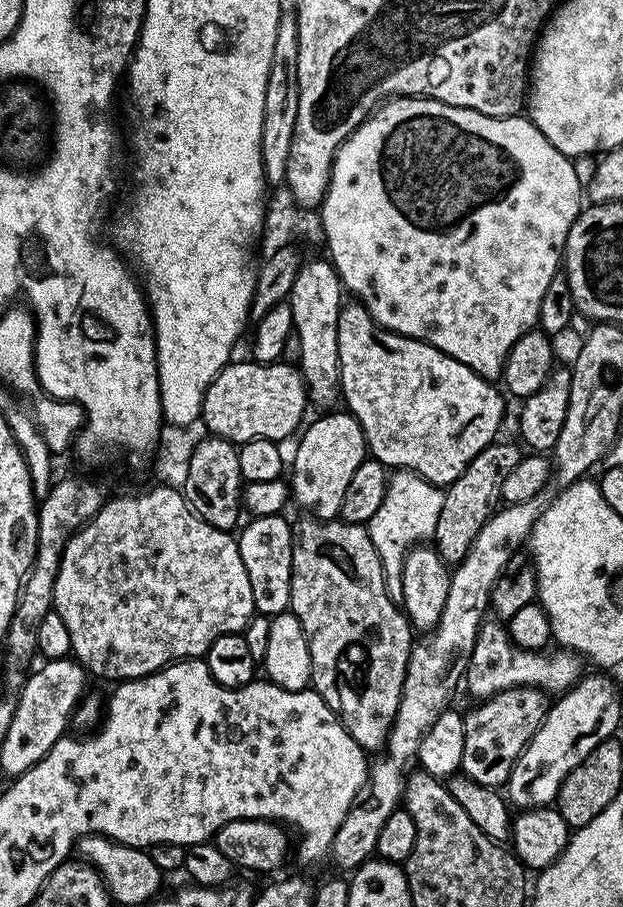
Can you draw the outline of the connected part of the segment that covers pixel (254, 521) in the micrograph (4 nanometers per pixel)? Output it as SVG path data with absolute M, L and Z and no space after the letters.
M266 515L249 519L237 535L239 554L250 579L256 612L269 618L289 611L292 603L292 527L283 515Z

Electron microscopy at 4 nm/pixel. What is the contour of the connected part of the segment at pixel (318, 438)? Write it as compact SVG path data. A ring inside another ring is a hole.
M347 410L336 411L320 414L308 429L305 427L299 433L300 445L296 448L296 457L290 460L291 499L298 507L308 508L304 510L318 520L334 520L339 517L342 497L346 495L350 478L354 478L354 470L362 466L368 452L362 426L358 426L352 413Z

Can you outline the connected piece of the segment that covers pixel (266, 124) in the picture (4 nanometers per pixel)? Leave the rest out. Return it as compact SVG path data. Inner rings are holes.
M281 15L278 34L274 34L274 58L266 82L266 106L262 106L262 170L269 189L281 187L286 178L286 161L290 159L290 142L298 122L298 22L295 15Z

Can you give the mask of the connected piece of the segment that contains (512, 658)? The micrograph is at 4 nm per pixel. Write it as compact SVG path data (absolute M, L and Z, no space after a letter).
M492 618L485 619L484 623L480 625L476 645L468 660L466 688L468 684L469 694L477 696L476 700L480 702L500 691L522 686L539 688L547 694L553 694L553 692L563 694L573 688L585 675L584 664L586 665L586 660L579 652L555 651L531 652L526 650L513 642L503 623Z

